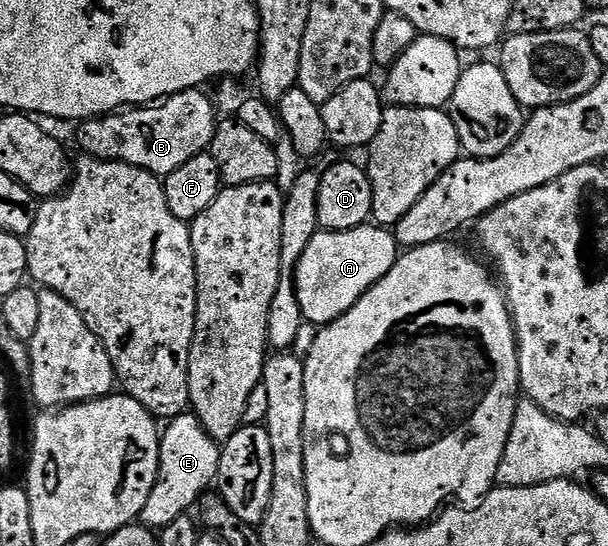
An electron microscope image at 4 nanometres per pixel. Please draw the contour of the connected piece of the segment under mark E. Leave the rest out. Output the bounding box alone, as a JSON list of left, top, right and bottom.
[140,412,221,530]

